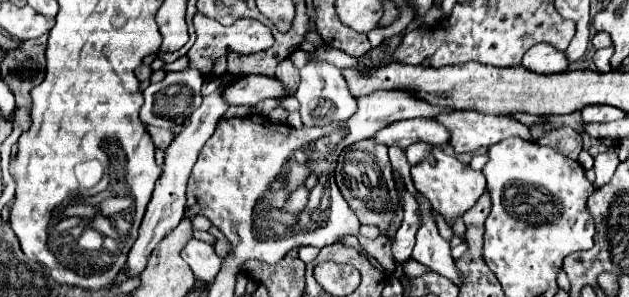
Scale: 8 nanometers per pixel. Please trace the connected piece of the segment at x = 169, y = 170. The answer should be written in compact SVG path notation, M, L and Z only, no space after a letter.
M223 85L215 93L203 97L201 107L191 115L189 123L183 127L183 131L173 139L173 143L165 151L163 175L161 175L161 179L159 179L159 183L157 183L157 187L153 191L153 197L151 197L151 201L147 205L147 213L145 213L143 223L139 227L139 237L137 237L135 245L131 247L131 251L129 251L129 259L127 259L127 267L125 267L125 273L127 273L129 279L135 279L135 277L139 277L139 273L143 273L151 251L159 245L159 241L167 233L171 233L179 225L179 221L185 215L185 185L187 185L189 173L191 173L191 169L193 169L193 165L197 161L197 155L199 155L201 147L213 135L221 115L227 111L227 103L221 99L221 89L223 89Z

